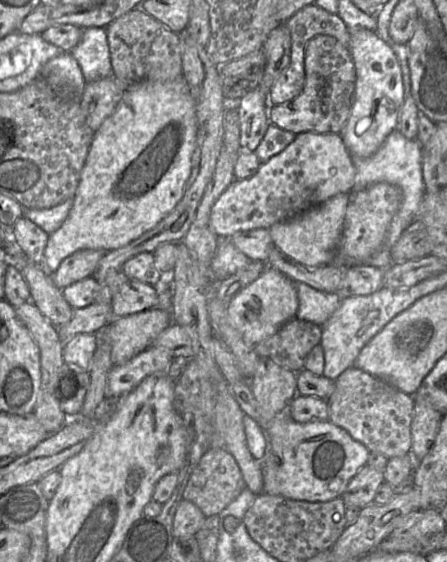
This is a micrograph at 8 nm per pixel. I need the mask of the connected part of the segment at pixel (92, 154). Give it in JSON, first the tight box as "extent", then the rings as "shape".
{"extent":[44,75,197,272],"shape":[[[183,75],[172,81],[140,81],[126,86],[114,112],[95,132],[73,206],[59,229],[49,235],[44,250],[46,272],[55,272],[61,262],[79,250],[112,251],[154,228],[181,200],[192,170],[197,143],[196,99]]]}

